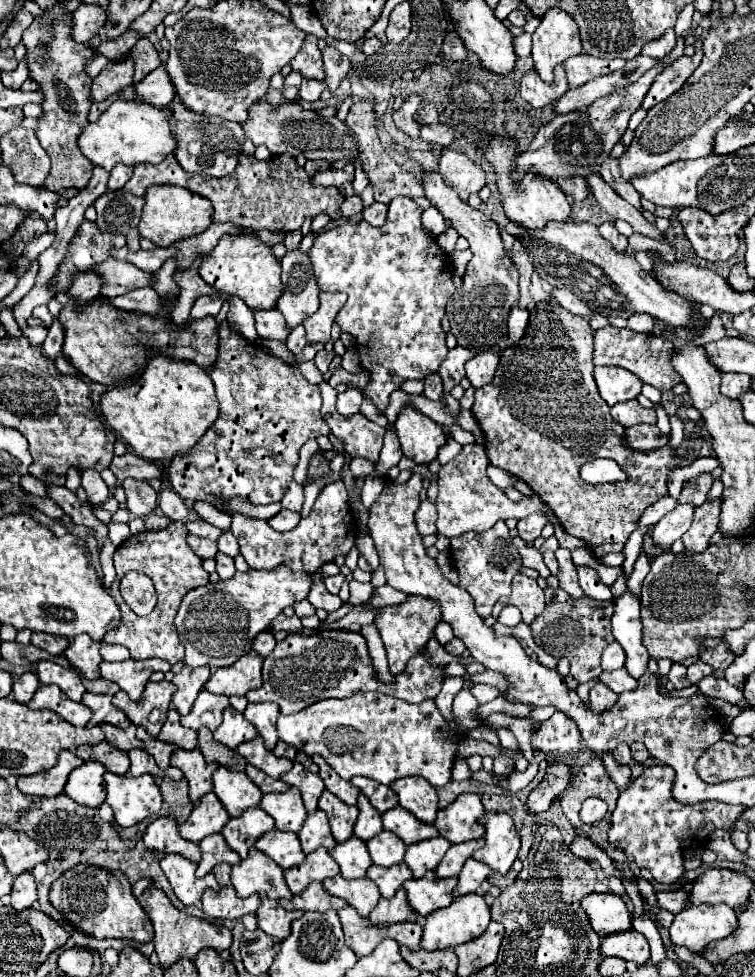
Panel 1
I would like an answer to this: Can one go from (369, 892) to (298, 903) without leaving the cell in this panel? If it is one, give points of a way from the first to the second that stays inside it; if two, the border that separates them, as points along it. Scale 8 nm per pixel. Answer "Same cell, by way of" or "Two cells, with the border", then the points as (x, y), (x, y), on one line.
Two cells, with the border (323, 883), (325, 890), (328, 890), (333, 896), (338, 896), (339, 898), (346, 900), (348, 902), (348, 905)

